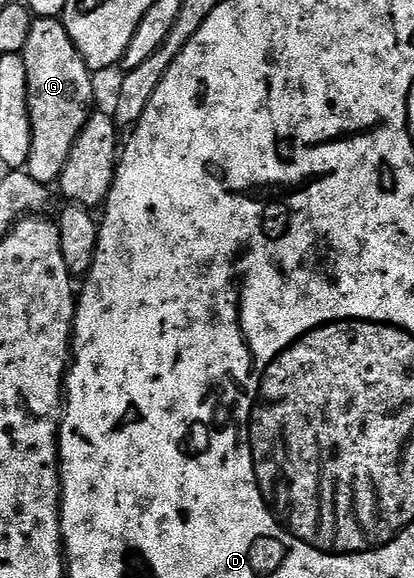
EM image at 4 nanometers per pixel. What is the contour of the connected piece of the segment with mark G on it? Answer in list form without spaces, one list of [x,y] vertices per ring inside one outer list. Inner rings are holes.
[[[36,18],[22,53],[28,78],[28,113],[32,123],[32,146],[26,170],[38,182],[49,186],[59,181],[78,136],[91,118],[96,104],[94,73],[86,66],[78,46],[66,34],[60,18]]]

